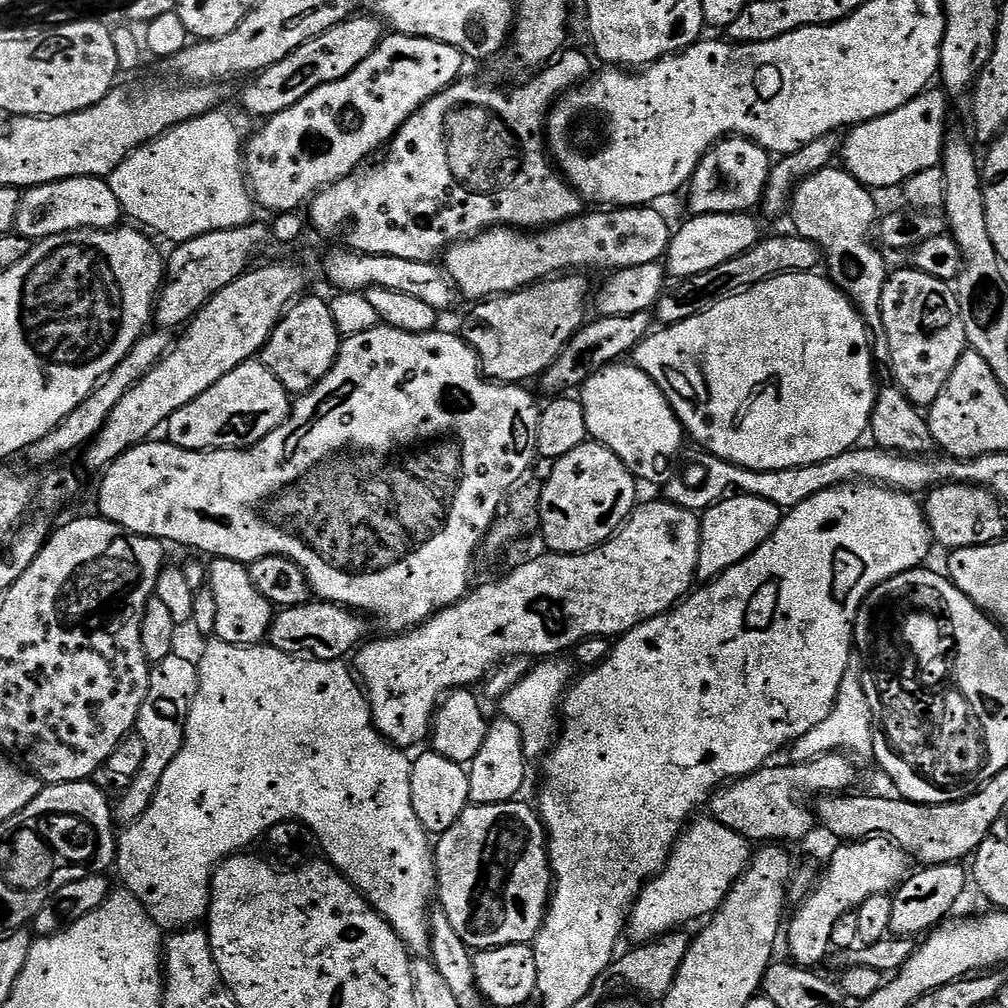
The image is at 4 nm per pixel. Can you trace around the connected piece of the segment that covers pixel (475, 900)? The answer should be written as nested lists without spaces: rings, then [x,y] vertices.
[[[520,803],[491,804],[490,806],[472,804],[464,809],[464,812],[458,818],[458,822],[454,822],[454,826],[450,826],[450,830],[439,833],[437,840],[440,841],[435,841],[434,844],[439,907],[446,914],[446,918],[450,918],[450,926],[454,926],[458,938],[462,938],[462,942],[466,942],[466,946],[473,950],[501,948],[511,944],[532,944],[544,924],[545,914],[548,913],[548,901],[552,899],[552,886],[554,883],[552,866],[548,863],[548,833],[544,827],[544,821],[540,819],[539,811],[533,805],[531,808],[528,804]]]

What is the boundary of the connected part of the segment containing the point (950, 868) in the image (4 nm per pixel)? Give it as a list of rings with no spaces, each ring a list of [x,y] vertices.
[[[959,863],[929,864],[921,872],[913,871],[904,883],[891,893],[893,910],[890,913],[889,933],[897,938],[920,938],[943,925],[949,919],[952,907],[960,900],[970,876]]]

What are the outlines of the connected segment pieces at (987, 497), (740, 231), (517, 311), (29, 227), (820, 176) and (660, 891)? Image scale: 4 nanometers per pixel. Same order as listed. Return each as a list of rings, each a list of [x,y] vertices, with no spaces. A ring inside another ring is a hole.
[[[941,484],[940,487],[931,489],[926,499],[922,504],[924,519],[928,521],[928,530],[939,547],[941,544],[947,550],[977,548],[1005,539],[1001,501],[987,488],[980,488],[976,484]]]
[[[748,212],[692,216],[680,229],[677,227],[673,231],[672,238],[668,241],[667,275],[672,280],[685,280],[691,276],[706,274],[706,270],[714,270],[714,266],[722,266],[722,262],[738,258],[738,254],[750,250],[761,239],[760,224]]]
[[[561,274],[555,278],[541,280],[538,284],[532,284],[529,288],[517,288],[515,292],[506,292],[503,296],[493,296],[486,300],[481,300],[475,305],[476,308],[469,314],[468,320],[472,324],[480,324],[480,329],[477,330],[476,336],[480,339],[478,343],[478,357],[480,360],[480,371],[488,377],[489,380],[494,380],[502,384],[520,384],[528,382],[524,380],[535,381],[537,378],[544,375],[544,372],[552,365],[554,358],[558,356],[560,351],[566,346],[566,342],[570,342],[570,338],[577,330],[584,327],[586,323],[586,315],[584,316],[584,303],[589,303],[590,292],[588,296],[588,284],[583,280],[583,275],[580,274]]]
[[[83,176],[27,189],[20,197],[15,231],[35,242],[83,228],[115,228],[121,220],[120,203],[114,198],[114,190],[110,190],[107,179]]]
[[[829,166],[798,182],[793,187],[788,204],[788,215],[792,218],[795,235],[814,242],[819,248],[828,278],[852,301],[865,323],[870,326],[880,323],[881,294],[890,275],[890,268],[887,268],[886,260],[882,256],[883,251],[874,242],[874,245],[870,243],[870,236],[872,234],[873,237],[878,220],[873,196],[875,195],[869,189],[858,183],[843,168]]]
[[[705,818],[705,820],[696,820],[693,819],[691,823],[685,827],[684,831],[680,833],[679,840],[676,841],[676,844],[672,848],[671,854],[668,856],[668,860],[664,864],[663,870],[658,873],[658,875],[652,877],[643,888],[640,889],[640,896],[636,900],[635,904],[632,906],[632,911],[628,917],[628,922],[626,925],[626,936],[627,939],[632,939],[636,941],[632,942],[647,942],[649,940],[655,940],[673,930],[679,929],[681,926],[688,926],[691,920],[700,920],[703,916],[711,917],[715,913],[716,909],[724,903],[726,897],[728,897],[729,892],[732,891],[732,888],[736,884],[736,879],[738,879],[741,874],[748,868],[748,861],[752,859],[754,852],[753,849],[748,849],[750,847],[750,841],[744,836],[739,836],[734,830],[730,830],[726,826],[722,826],[716,820],[711,818]]]

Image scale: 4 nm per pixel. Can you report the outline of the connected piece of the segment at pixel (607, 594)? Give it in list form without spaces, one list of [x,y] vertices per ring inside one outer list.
[[[663,498],[648,500],[637,503],[632,510],[632,515],[624,521],[619,532],[611,536],[605,544],[599,548],[591,548],[589,552],[578,552],[575,554],[543,554],[536,556],[533,560],[528,560],[525,564],[520,564],[509,576],[502,580],[496,580],[493,584],[484,584],[481,588],[473,587],[467,596],[463,596],[456,604],[448,608],[443,608],[437,612],[425,624],[419,628],[414,628],[410,632],[387,635],[386,640],[369,639],[355,653],[354,672],[362,681],[364,695],[368,697],[368,705],[372,707],[372,722],[377,732],[384,739],[390,741],[398,748],[412,750],[419,740],[427,741],[430,736],[432,721],[436,715],[438,705],[443,701],[449,692],[467,689],[472,686],[475,680],[483,681],[497,666],[513,657],[533,658],[556,658],[567,650],[572,650],[576,645],[592,637],[619,638],[638,624],[644,624],[648,620],[653,620],[655,616],[661,616],[664,612],[671,612],[685,596],[689,595],[694,588],[696,577],[696,566],[698,564],[698,550],[700,549],[700,516],[691,508],[683,508],[677,504],[670,504]]]

